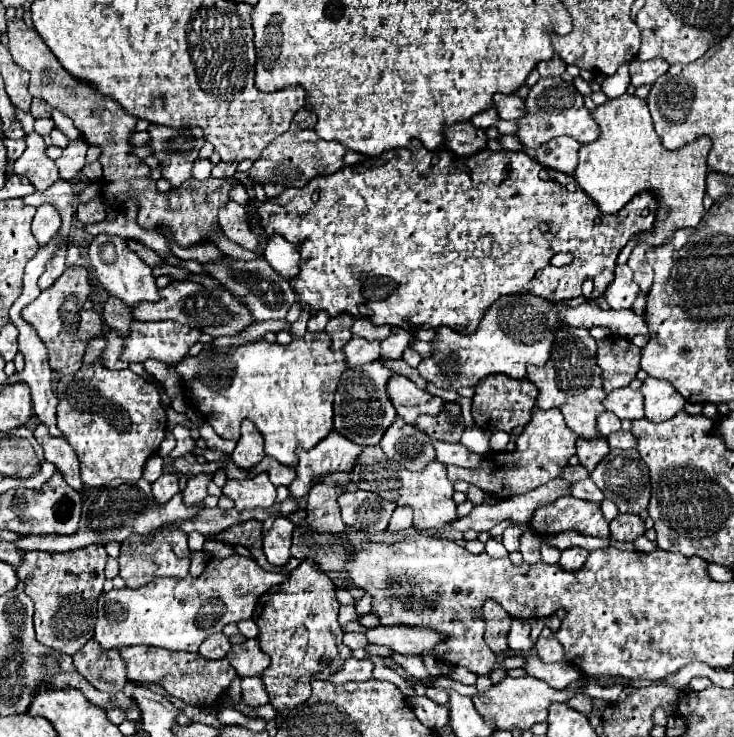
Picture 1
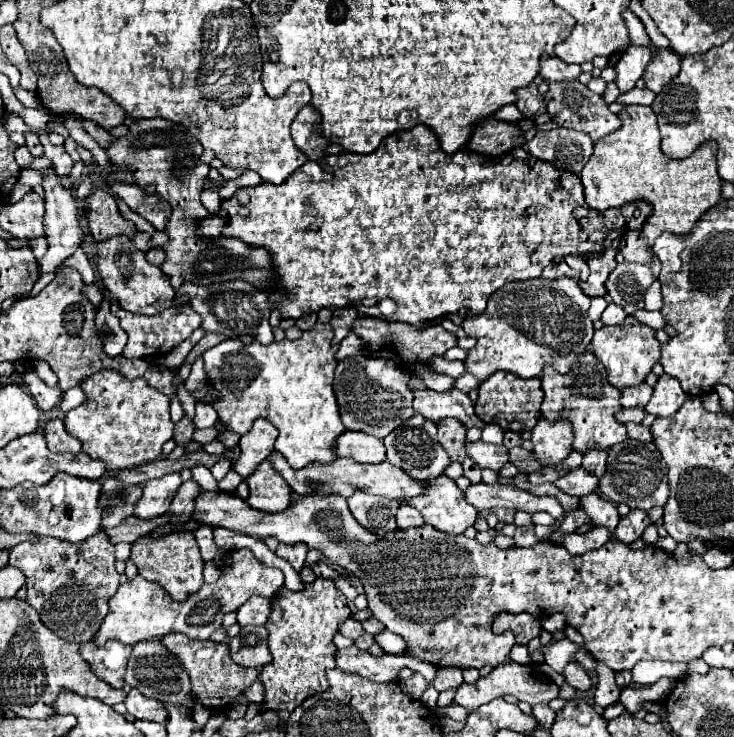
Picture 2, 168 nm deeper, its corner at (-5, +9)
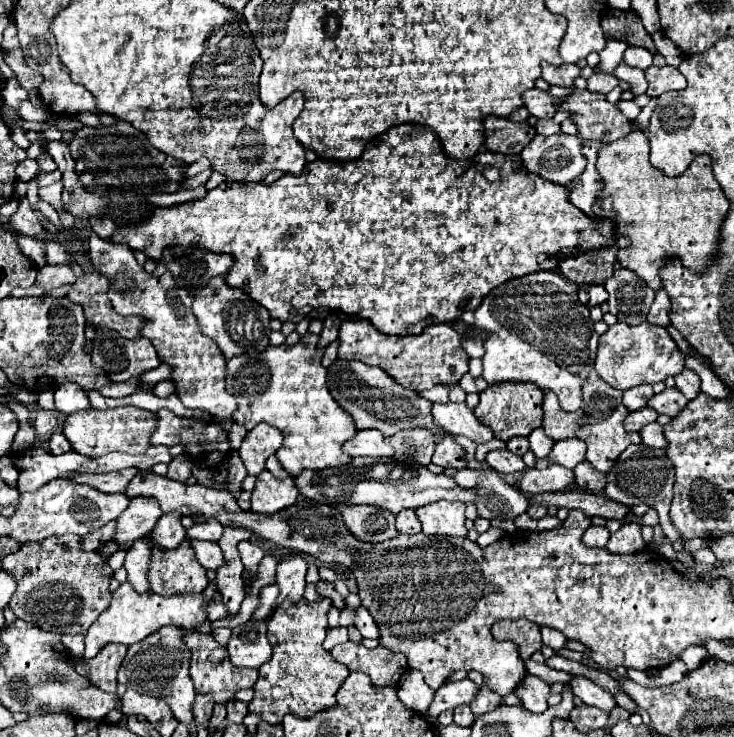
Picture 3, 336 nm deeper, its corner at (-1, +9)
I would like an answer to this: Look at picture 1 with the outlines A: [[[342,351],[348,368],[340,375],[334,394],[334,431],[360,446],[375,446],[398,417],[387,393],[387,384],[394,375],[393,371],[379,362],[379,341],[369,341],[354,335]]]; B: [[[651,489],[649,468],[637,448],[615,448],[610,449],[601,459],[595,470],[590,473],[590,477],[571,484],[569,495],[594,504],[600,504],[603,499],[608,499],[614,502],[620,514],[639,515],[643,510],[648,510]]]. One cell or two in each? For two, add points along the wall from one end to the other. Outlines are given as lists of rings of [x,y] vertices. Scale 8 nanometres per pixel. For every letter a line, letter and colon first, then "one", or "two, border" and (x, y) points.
A: two, border (378, 361), (373, 360), (348, 367)
B: two, border (590, 477), (598, 488), (605, 498)

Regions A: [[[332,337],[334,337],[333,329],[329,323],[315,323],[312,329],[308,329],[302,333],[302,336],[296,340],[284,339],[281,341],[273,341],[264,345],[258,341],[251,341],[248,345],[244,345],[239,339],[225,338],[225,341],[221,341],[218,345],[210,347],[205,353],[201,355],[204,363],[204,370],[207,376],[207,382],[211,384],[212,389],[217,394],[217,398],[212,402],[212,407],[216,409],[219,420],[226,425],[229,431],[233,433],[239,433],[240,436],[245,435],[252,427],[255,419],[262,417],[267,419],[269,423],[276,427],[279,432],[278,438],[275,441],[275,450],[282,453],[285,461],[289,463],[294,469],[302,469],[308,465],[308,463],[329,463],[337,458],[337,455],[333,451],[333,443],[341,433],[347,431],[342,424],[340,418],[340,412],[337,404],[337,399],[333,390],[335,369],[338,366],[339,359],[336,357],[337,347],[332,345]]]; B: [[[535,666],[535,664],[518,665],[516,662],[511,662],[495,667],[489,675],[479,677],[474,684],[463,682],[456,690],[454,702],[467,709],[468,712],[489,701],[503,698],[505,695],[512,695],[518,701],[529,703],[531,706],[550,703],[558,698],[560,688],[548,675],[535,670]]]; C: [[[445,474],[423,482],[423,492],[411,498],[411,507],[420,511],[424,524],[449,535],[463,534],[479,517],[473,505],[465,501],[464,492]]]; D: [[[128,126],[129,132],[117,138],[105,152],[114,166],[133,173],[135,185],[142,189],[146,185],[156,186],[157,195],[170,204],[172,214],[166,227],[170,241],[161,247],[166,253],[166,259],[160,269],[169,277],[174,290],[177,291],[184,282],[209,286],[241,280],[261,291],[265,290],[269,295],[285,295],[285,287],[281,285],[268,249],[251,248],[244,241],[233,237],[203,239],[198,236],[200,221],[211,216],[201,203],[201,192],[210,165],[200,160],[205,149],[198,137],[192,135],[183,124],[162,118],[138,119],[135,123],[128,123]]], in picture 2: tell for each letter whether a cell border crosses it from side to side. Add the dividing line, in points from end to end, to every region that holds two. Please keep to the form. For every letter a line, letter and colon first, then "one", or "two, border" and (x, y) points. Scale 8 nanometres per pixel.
A: one
B: one
C: one
D: one

